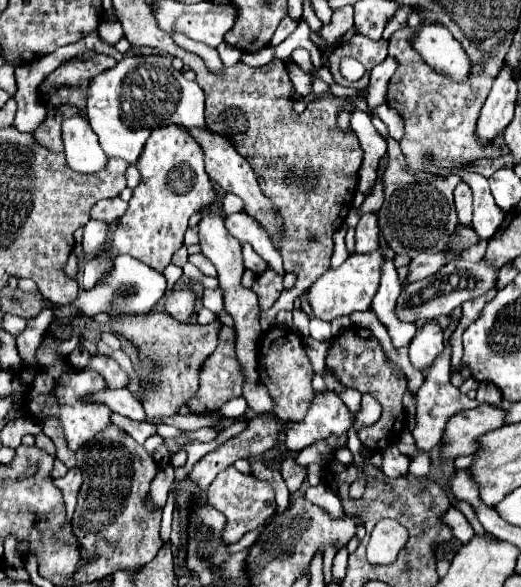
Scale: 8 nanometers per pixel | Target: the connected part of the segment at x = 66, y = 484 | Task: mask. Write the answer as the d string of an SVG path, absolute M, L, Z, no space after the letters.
M71 468L67 472L67 476L53 480L53 484L63 492L67 518L71 521L75 511L75 504L77 504L77 490L81 486L81 470L79 468Z

